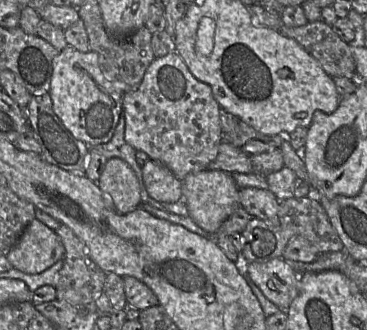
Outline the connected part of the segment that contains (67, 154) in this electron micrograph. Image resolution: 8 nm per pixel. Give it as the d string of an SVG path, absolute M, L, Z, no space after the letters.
M49 93L32 95L26 107L29 127L42 148L41 156L50 164L74 174L85 174L86 162L90 152L88 145L75 138L53 111Z

